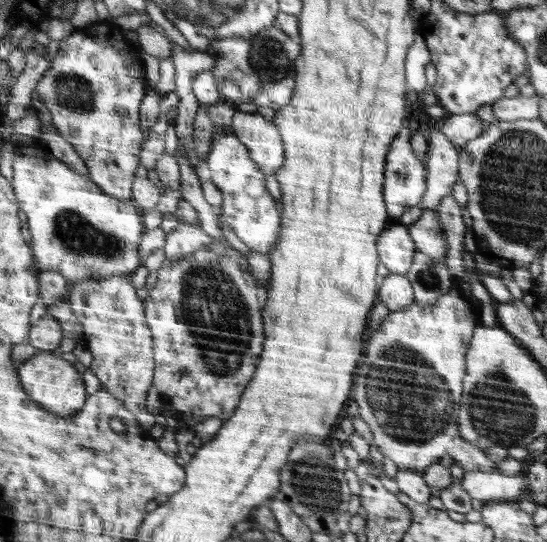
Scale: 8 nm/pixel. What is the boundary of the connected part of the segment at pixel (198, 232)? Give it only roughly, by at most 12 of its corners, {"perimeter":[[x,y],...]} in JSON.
{"perimeter":[[179,223],[162,249],[177,261],[213,242],[200,226]]}

